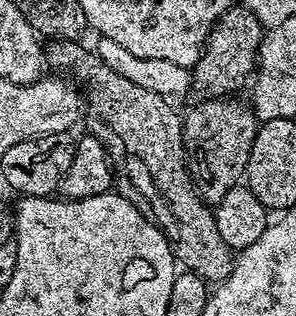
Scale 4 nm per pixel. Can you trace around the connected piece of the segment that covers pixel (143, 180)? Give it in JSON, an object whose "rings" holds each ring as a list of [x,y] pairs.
{"rings":[[[52,40],[43,47],[44,60],[49,67],[53,66],[53,71],[69,70],[73,74],[71,77],[85,78],[88,81],[88,94],[86,90],[86,109],[82,118],[88,121],[87,133],[91,137],[97,138],[105,148],[108,149],[108,159],[112,161],[112,168],[117,179],[124,183],[119,183],[118,193],[130,204],[134,204],[140,209],[141,214],[149,219],[152,225],[157,226],[164,234],[172,246],[172,257],[187,273],[196,274],[209,284],[219,284],[225,282],[234,268],[236,259],[234,252],[222,240],[222,235],[218,232],[216,215],[213,207],[207,205],[200,199],[200,194],[193,184],[192,178],[188,175],[186,165],[186,155],[184,153],[184,137],[182,128],[184,123],[181,115],[176,115],[176,110],[171,101],[158,92],[150,92],[146,88],[141,88],[138,84],[133,84],[131,80],[126,80],[126,76],[118,76],[106,64],[96,57],[91,49],[88,50],[76,40]]]}

